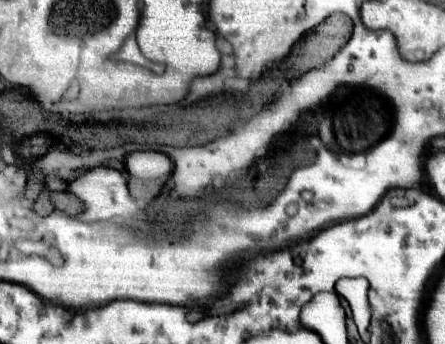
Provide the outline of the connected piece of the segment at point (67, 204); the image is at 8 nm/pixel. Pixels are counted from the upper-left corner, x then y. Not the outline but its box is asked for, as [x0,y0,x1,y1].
[50,191,82,215]

